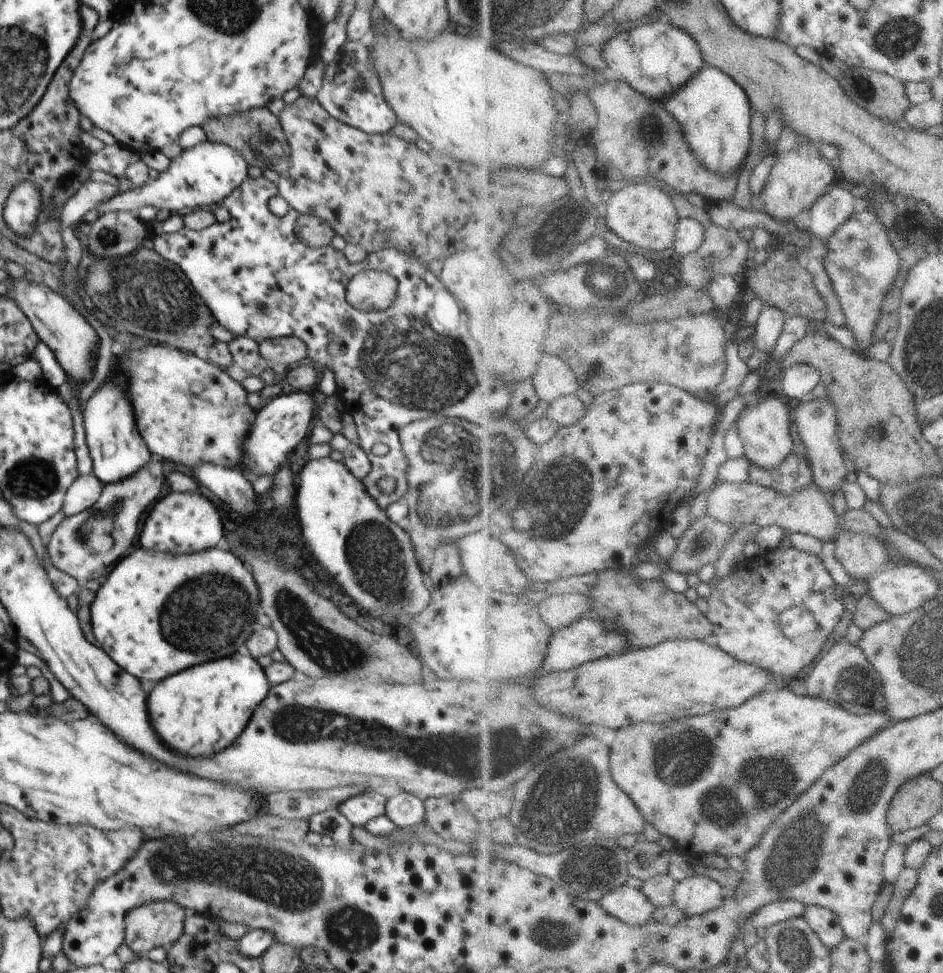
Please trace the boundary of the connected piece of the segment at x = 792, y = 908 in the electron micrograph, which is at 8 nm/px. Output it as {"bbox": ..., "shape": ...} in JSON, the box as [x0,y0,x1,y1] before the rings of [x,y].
{"bbox":[752,899,807,930],"shape":[[[796,899],[770,903],[757,913],[753,920],[752,930],[762,927],[769,929],[774,925],[804,917],[807,913],[807,907],[807,904]]]}

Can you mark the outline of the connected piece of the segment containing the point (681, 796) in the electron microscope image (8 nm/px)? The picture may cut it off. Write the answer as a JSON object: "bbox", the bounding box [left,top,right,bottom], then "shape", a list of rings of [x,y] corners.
{"bbox":[610,687,891,858],"shape":[[[785,687],[771,688],[735,709],[712,711],[697,717],[684,717],[666,724],[640,723],[638,726],[632,725],[621,728],[617,731],[610,746],[612,751],[612,774],[615,776],[615,781],[637,802],[647,822],[652,823],[662,835],[676,840],[677,844],[688,846],[688,853],[692,853],[694,856],[722,854],[726,858],[731,856],[744,858],[756,845],[761,843],[771,824],[791,806],[794,806],[805,792],[810,791],[829,768],[836,766],[866,740],[891,725],[891,714],[885,710],[876,711],[869,715],[859,715],[851,713],[848,709],[836,704],[836,701],[812,697],[808,694],[798,696],[798,694]]]}

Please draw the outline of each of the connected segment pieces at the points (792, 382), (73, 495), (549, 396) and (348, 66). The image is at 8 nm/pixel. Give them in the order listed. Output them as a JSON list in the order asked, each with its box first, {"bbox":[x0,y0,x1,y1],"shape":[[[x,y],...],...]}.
[{"bbox":[783,363,823,400],"shape":[[[798,363],[785,370],[783,392],[790,397],[804,400],[823,382],[823,372],[816,365]]]},{"bbox":[63,472,103,517],"shape":[[[92,472],[78,475],[78,478],[68,487],[63,507],[66,517],[88,510],[100,498],[103,482]]]},{"bbox":[535,353,583,403],"shape":[[[545,353],[535,376],[539,397],[548,403],[566,395],[576,395],[583,387],[576,370],[561,356]]]},{"bbox":[316,39,398,135],"shape":[[[367,39],[346,41],[338,54],[325,68],[322,88],[316,98],[324,110],[347,125],[360,129],[369,135],[392,132],[398,122],[396,113],[384,98],[381,82],[371,57]]]}]

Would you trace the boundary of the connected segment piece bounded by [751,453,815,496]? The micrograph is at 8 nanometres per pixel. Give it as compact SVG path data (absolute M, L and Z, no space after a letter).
M793 454L782 467L767 471L759 464L753 463L751 480L765 487L772 487L788 496L814 483L815 472L808 459Z

